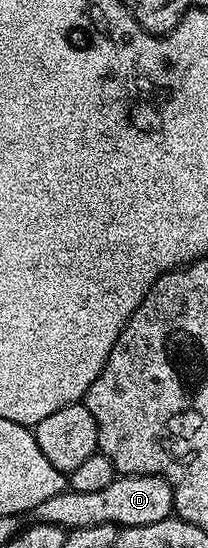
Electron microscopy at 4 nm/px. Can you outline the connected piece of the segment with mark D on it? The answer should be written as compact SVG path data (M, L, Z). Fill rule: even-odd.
M125 474L118 476L102 492L78 492L66 488L58 496L50 496L34 511L36 522L59 526L67 532L74 528L90 528L96 524L110 524L117 528L158 524L158 520L173 517L172 485L157 474Z

